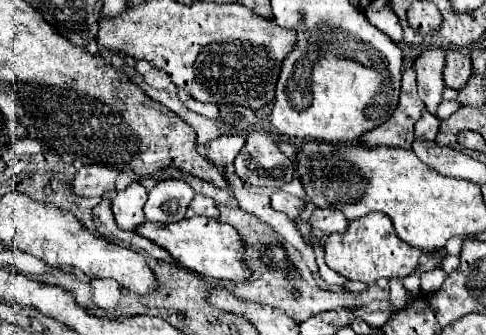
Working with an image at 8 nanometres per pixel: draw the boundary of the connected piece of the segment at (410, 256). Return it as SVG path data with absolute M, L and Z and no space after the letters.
M371 212L361 220L353 220L343 234L329 234L325 240L327 266L347 280L359 280L363 284L373 284L379 278L405 278L417 268L419 256L421 252L417 248L397 238L389 216L383 212Z

